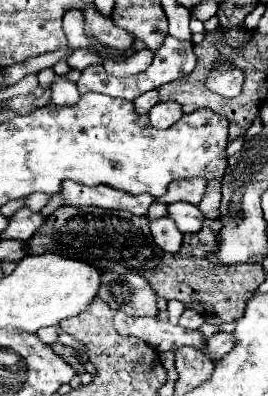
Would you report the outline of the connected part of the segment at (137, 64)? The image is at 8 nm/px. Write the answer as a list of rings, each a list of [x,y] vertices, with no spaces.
[[[144,48],[132,56],[128,56],[126,62],[118,62],[114,58],[108,58],[108,56],[102,56],[104,58],[104,70],[114,74],[114,76],[132,76],[132,74],[138,74],[142,70],[146,70],[154,58],[154,52]]]

